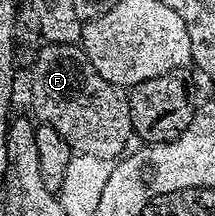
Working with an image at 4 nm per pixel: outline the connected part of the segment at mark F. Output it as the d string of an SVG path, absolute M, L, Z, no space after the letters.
M46 43L41 47L43 49L35 55L34 66L30 69L33 116L41 124L54 128L75 154L95 157L103 163L121 158L127 152L126 144L132 141L134 131L127 90L108 83L77 44Z

